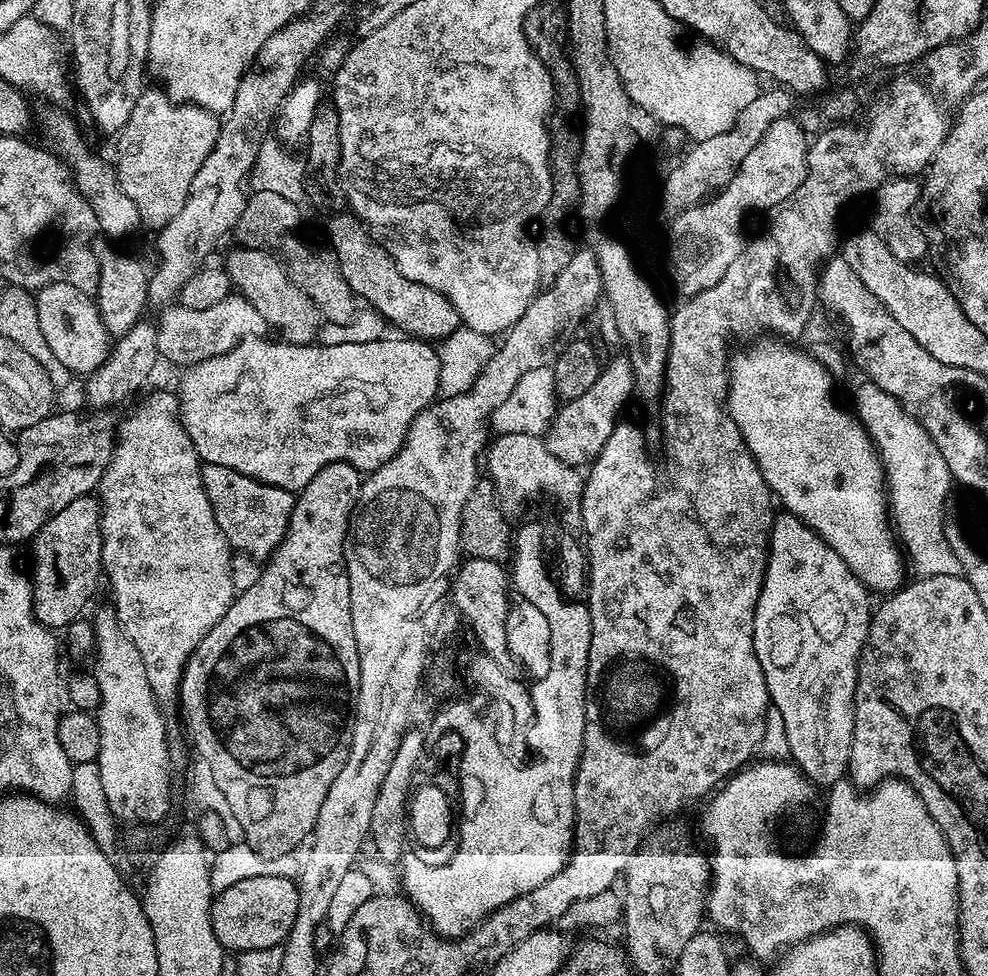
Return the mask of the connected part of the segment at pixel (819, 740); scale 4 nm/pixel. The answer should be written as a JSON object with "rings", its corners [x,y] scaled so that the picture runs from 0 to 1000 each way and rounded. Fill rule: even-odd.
{"rings":[[[788,526],[783,532],[777,555],[777,579],[773,585],[771,605],[767,609],[767,617],[763,625],[763,641],[761,653],[763,654],[763,666],[767,678],[771,682],[771,691],[775,695],[777,715],[780,724],[787,726],[791,732],[793,743],[796,748],[796,760],[799,761],[798,775],[804,780],[807,787],[818,796],[823,804],[841,805],[857,792],[858,778],[860,777],[860,764],[864,756],[864,719],[866,718],[866,688],[870,681],[870,667],[874,665],[874,659],[879,653],[879,643],[883,640],[884,616],[879,616],[880,603],[866,591],[852,576],[850,569],[835,555],[826,545],[816,540],[802,526]]]}

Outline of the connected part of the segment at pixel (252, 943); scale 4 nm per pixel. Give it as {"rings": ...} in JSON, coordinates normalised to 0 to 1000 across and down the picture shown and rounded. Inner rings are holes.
{"rings":[[[261,898],[246,901],[222,914],[215,924],[216,955],[224,969],[235,977],[284,970],[298,949],[298,941],[302,941],[302,912],[300,902],[294,899]]]}

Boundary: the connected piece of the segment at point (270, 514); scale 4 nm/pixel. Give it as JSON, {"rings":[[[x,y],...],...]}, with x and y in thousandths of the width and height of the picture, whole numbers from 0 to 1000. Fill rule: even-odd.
{"rings":[[[206,475],[202,489],[209,510],[213,510],[217,531],[221,531],[225,547],[229,547],[231,560],[255,574],[270,575],[290,547],[301,509],[288,500],[266,496],[241,482],[233,482],[233,477]]]}

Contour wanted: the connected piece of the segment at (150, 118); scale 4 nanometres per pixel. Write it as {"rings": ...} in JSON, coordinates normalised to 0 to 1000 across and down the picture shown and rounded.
{"rings":[[[147,89],[140,105],[136,105],[136,113],[128,129],[123,129],[116,140],[118,156],[115,171],[123,195],[128,195],[128,203],[140,207],[140,211],[162,211],[160,215],[180,215],[176,211],[188,211],[196,178],[204,174],[204,166],[209,166],[213,154],[217,154],[221,145],[225,123],[220,116],[201,111],[198,107],[183,107],[173,102],[169,94],[158,90]]]}

